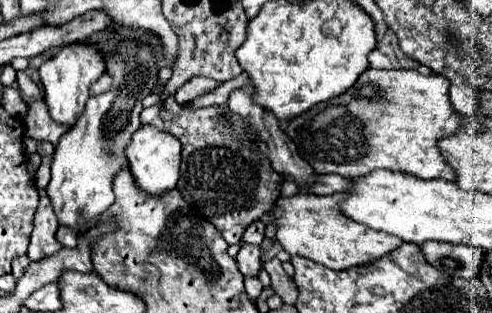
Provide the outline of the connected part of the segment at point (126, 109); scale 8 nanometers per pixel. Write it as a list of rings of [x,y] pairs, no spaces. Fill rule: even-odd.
[[[137,42],[121,44],[117,54],[107,62],[113,76],[113,88],[107,94],[89,98],[81,122],[69,134],[63,134],[51,162],[51,182],[47,196],[61,226],[79,232],[81,222],[93,222],[115,202],[113,180],[129,164],[125,148],[131,136],[141,128],[141,98],[151,94],[157,82],[157,66],[149,46]]]

